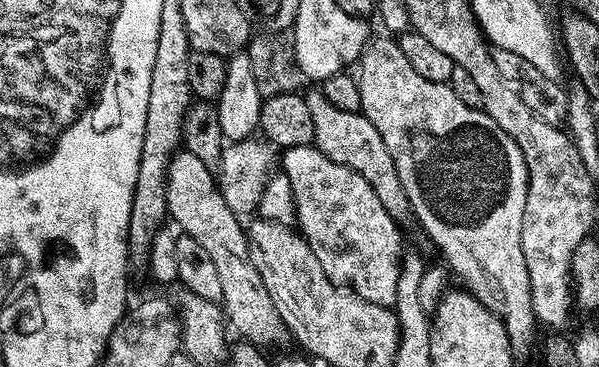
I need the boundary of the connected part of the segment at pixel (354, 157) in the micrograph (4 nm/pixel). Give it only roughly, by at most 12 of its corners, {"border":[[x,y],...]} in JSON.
{"border":[[304,97],[312,143],[367,178],[399,226],[415,220],[379,130],[361,112]]}

